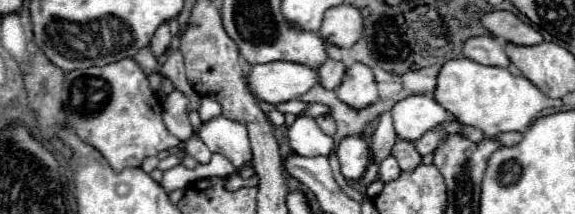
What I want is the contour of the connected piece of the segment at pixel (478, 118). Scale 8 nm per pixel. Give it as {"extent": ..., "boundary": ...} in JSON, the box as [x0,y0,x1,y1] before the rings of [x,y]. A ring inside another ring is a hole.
{"extent":[435,59,559,137],"boundary":[[[471,59],[447,61],[437,77],[435,101],[443,105],[463,125],[477,127],[485,137],[497,137],[507,131],[525,131],[547,107],[559,107],[559,99],[545,97],[529,79],[523,75],[511,75],[505,67],[489,67]]]}

